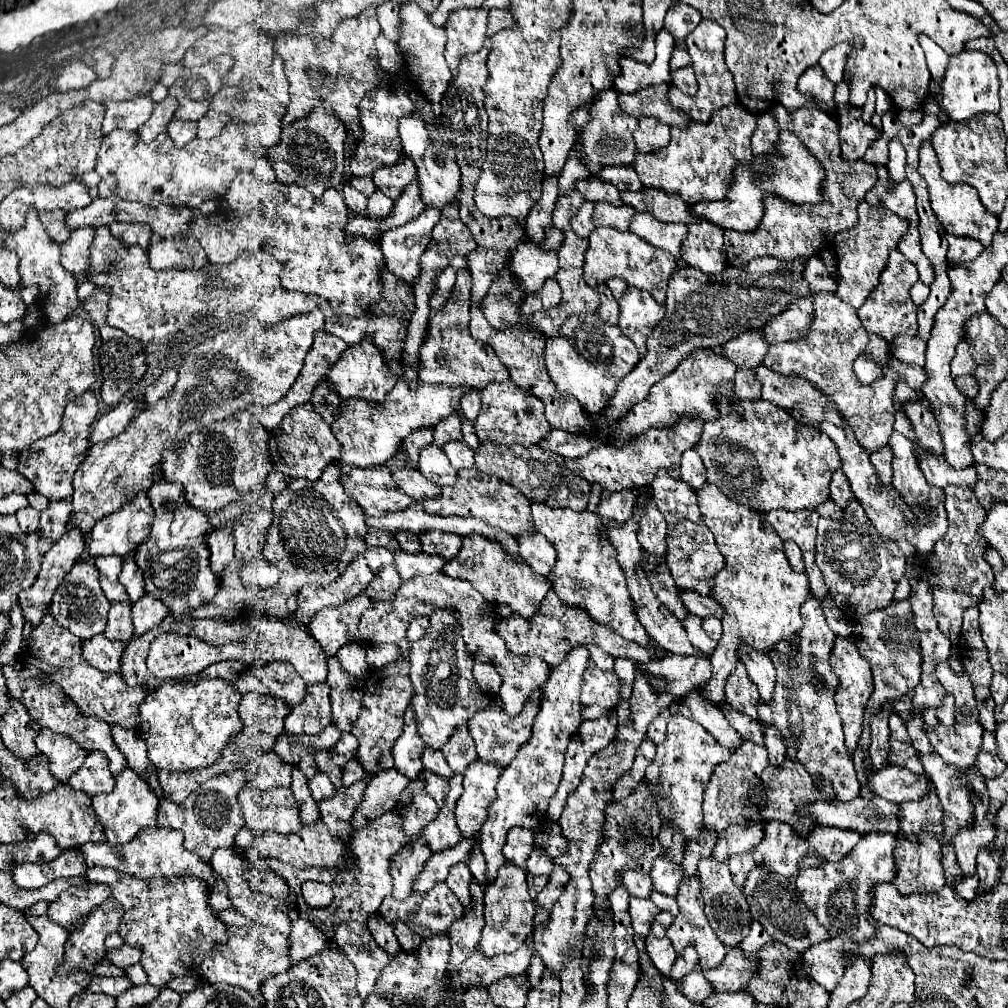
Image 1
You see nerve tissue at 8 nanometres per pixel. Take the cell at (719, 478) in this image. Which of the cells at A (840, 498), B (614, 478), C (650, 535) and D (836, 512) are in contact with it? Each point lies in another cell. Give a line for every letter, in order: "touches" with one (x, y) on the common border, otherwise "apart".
A: touches (830, 481)
B: touches (700, 435)
C: apart
D: touches (821, 502)

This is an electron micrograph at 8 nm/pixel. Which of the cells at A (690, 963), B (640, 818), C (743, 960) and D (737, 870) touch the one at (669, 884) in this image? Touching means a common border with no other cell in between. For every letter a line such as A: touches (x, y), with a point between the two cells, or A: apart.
A: apart
B: touches (653, 862)
C: apart
D: apart

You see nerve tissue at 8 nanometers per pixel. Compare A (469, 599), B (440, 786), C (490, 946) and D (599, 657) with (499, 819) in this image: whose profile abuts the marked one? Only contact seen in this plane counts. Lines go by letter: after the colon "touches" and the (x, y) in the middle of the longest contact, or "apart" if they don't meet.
A: touches (547, 680)
B: apart
C: touches (497, 873)
D: touches (588, 652)

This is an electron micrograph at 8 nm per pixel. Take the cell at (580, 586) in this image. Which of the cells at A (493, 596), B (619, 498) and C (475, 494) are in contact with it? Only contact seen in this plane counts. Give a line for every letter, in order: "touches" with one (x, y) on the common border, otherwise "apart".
A: touches (550, 583)
B: touches (599, 526)
C: touches (532, 517)

